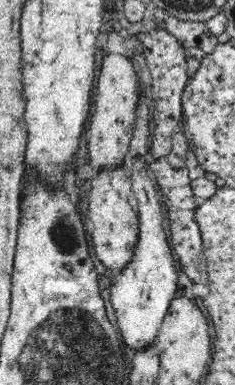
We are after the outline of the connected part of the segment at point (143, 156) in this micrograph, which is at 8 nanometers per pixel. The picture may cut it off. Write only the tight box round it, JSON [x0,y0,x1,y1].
[110,91,177,351]

